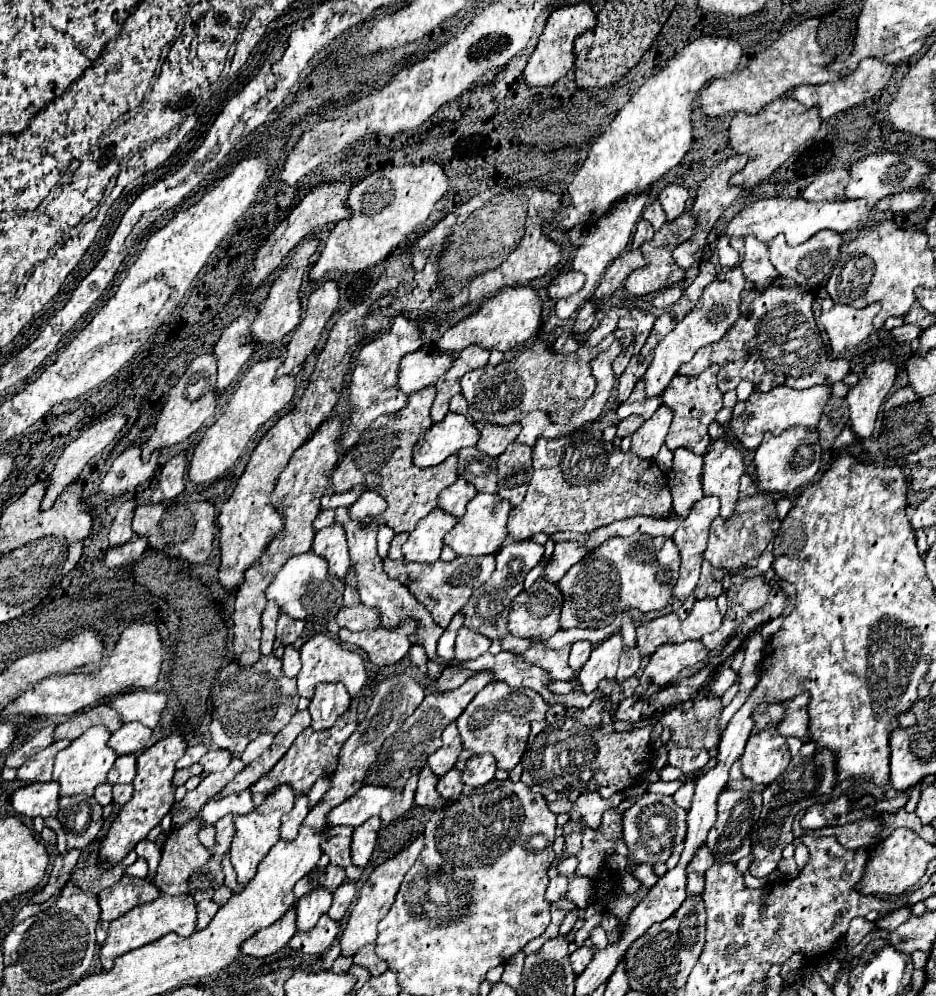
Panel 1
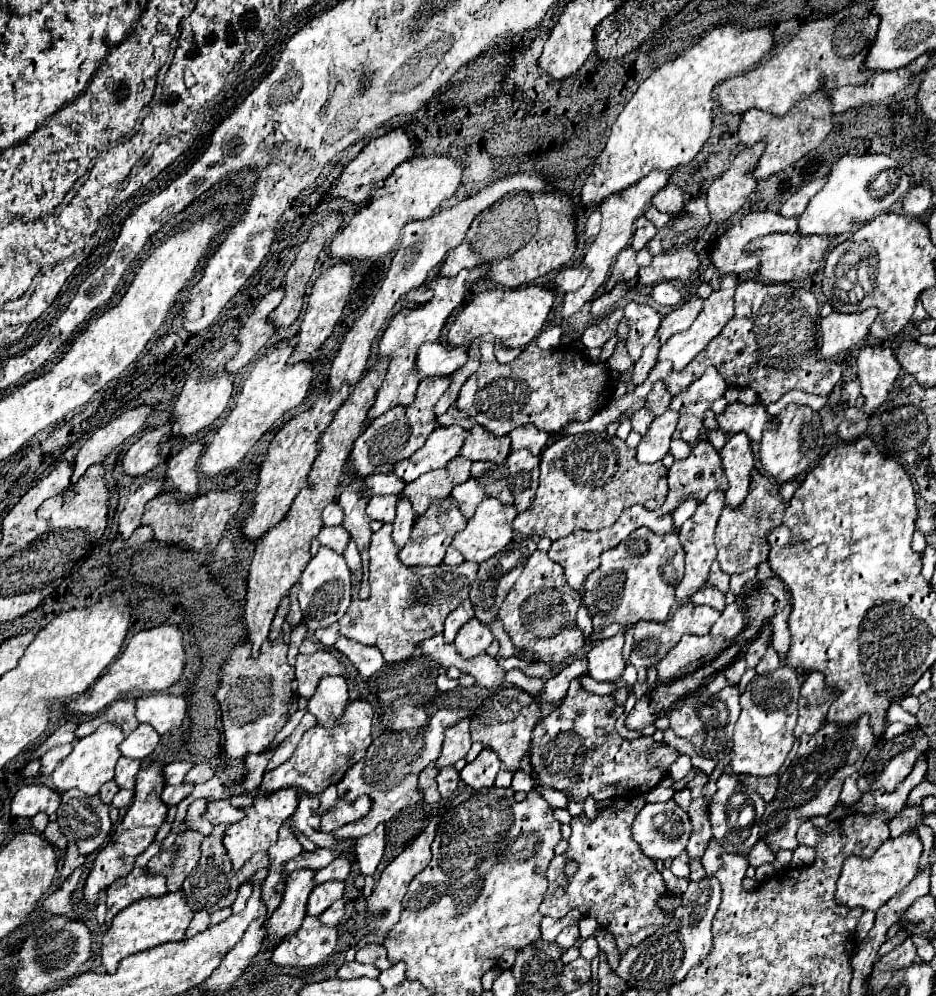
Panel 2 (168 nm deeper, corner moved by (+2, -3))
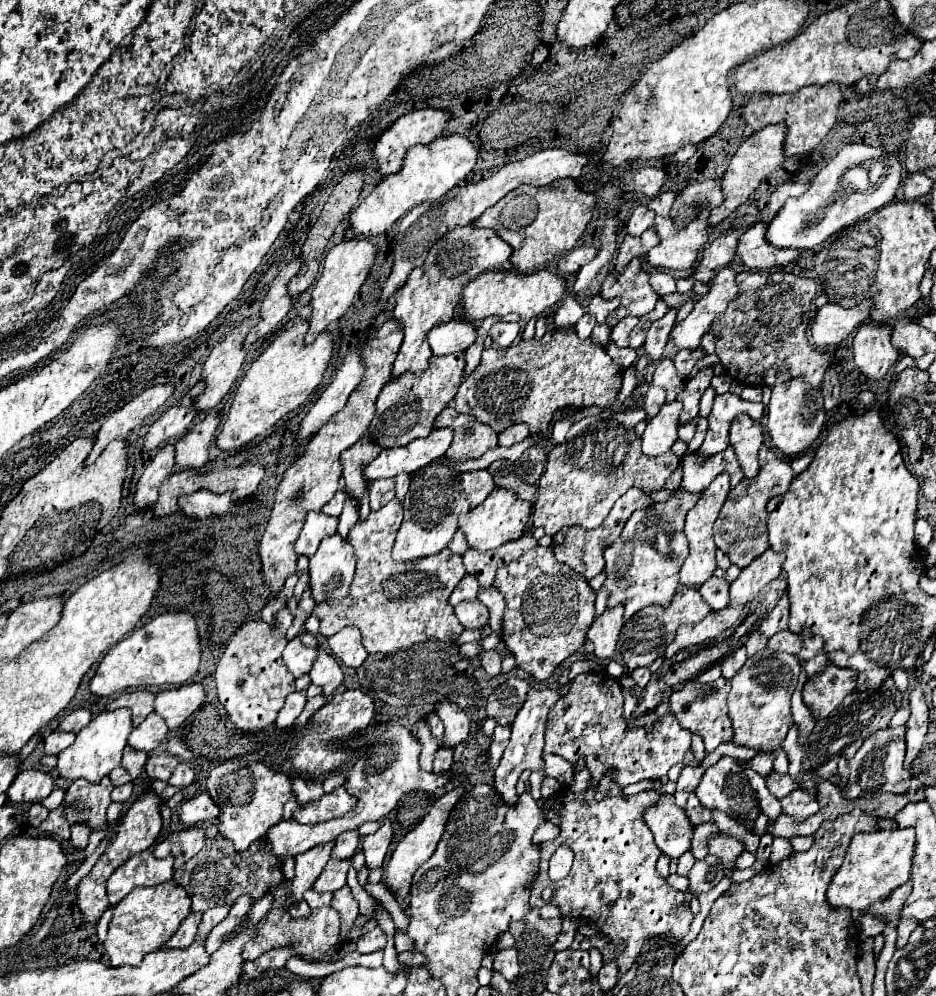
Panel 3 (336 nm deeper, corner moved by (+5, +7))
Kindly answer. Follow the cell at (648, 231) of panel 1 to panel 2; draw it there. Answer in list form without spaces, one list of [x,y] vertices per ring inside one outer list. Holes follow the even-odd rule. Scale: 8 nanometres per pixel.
[[[642,215],[636,221],[636,231],[634,231],[634,237],[632,237],[632,249],[640,251],[654,235],[656,235],[656,227]]]

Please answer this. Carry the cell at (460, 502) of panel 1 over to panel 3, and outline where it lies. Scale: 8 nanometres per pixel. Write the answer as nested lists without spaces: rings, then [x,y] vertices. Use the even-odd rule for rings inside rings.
[[[487,469],[461,473],[461,483],[471,501],[471,507],[477,507],[479,503],[483,503],[483,499],[487,499],[487,495],[495,489],[495,481]]]

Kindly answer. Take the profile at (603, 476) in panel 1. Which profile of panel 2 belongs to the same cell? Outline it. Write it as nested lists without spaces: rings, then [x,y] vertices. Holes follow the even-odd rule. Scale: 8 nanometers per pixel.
[[[576,433],[564,435],[562,439],[548,445],[540,455],[540,485],[536,489],[536,497],[532,505],[518,513],[514,519],[514,531],[526,537],[548,537],[552,541],[570,535],[576,529],[598,531],[616,523],[620,513],[636,503],[646,509],[662,507],[666,499],[666,473],[668,469],[658,461],[652,465],[640,463],[636,459],[636,451],[628,449],[626,443],[618,437],[608,437],[606,433]]]

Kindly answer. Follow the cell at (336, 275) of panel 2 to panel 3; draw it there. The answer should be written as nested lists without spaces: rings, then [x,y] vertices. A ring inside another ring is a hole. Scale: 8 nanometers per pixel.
[[[345,239],[341,243],[337,243],[325,257],[321,275],[317,279],[317,285],[313,289],[311,295],[311,307],[313,307],[313,315],[309,319],[309,331],[305,337],[305,343],[311,343],[321,331],[327,329],[327,325],[331,321],[337,321],[345,315],[345,311],[351,307],[355,295],[359,293],[361,285],[367,281],[369,271],[375,263],[375,255],[377,255],[377,247],[373,243],[369,243],[367,239]]]

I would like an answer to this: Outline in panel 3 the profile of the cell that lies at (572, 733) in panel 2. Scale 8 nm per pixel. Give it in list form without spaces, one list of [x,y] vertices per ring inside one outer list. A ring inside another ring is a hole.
[[[605,671],[577,675],[569,693],[551,709],[549,727],[545,731],[545,753],[561,755],[573,765],[579,759],[585,759],[593,783],[597,783],[609,767],[613,767],[613,779],[621,787],[667,775],[689,749],[691,733],[679,727],[673,713],[665,713],[651,733],[645,729],[629,729],[623,719],[623,703],[625,697],[621,693],[619,679],[609,677]]]

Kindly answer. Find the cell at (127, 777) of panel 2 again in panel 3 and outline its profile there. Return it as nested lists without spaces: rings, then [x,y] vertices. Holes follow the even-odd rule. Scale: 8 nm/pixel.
[[[129,745],[125,747],[125,753],[123,753],[123,761],[121,761],[121,765],[129,771],[129,775],[131,775],[133,779],[137,779],[137,777],[141,775],[141,771],[143,771],[143,767],[145,767],[145,761],[147,761],[147,753],[135,751],[135,749],[131,749]]]

